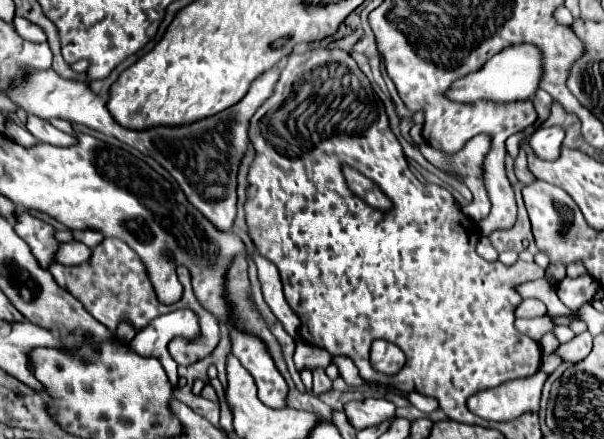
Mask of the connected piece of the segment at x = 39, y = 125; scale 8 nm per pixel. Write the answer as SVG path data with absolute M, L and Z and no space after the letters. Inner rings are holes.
M29 116L25 126L27 126L27 130L29 130L39 142L47 142L47 144L53 144L53 146L71 146L71 144L77 142L75 136L69 136L69 134L59 132L59 130L53 128L47 120L37 118L37 116Z

